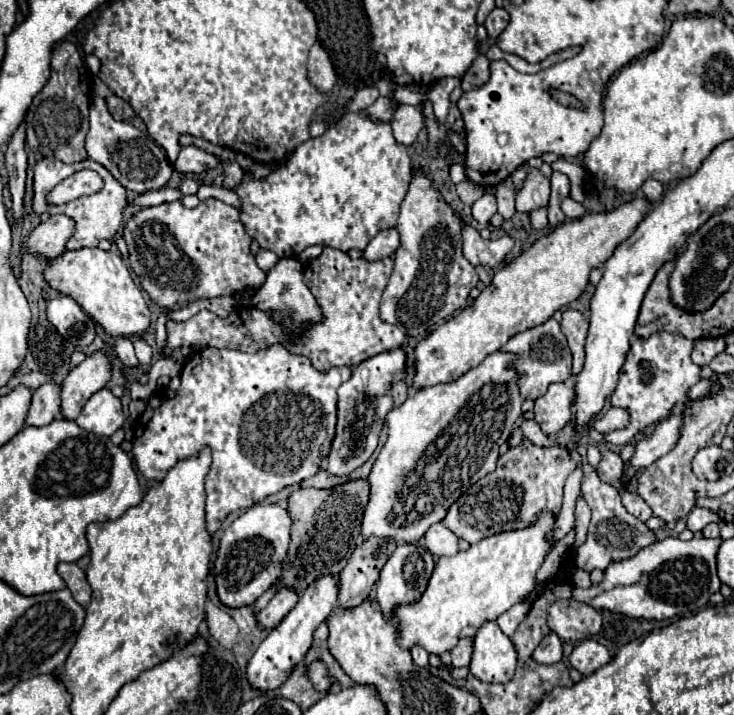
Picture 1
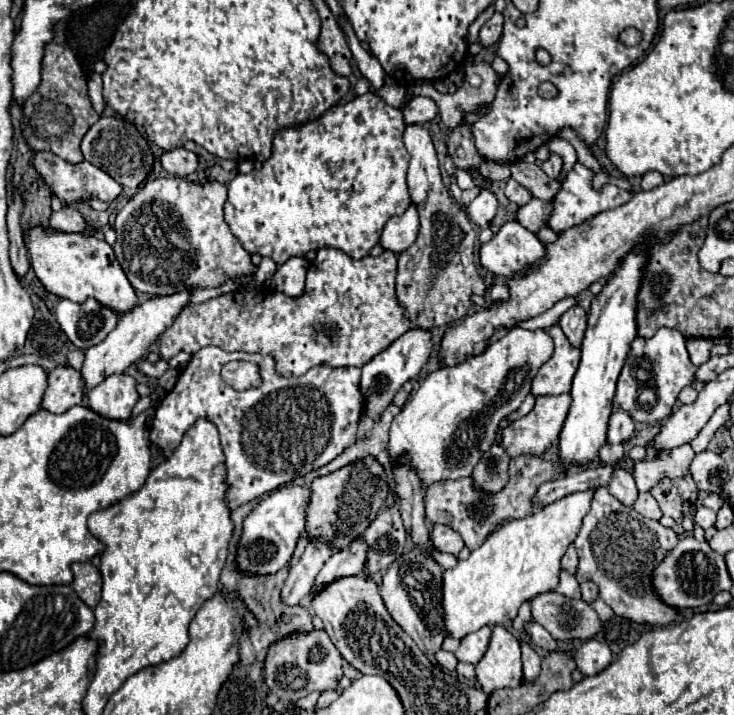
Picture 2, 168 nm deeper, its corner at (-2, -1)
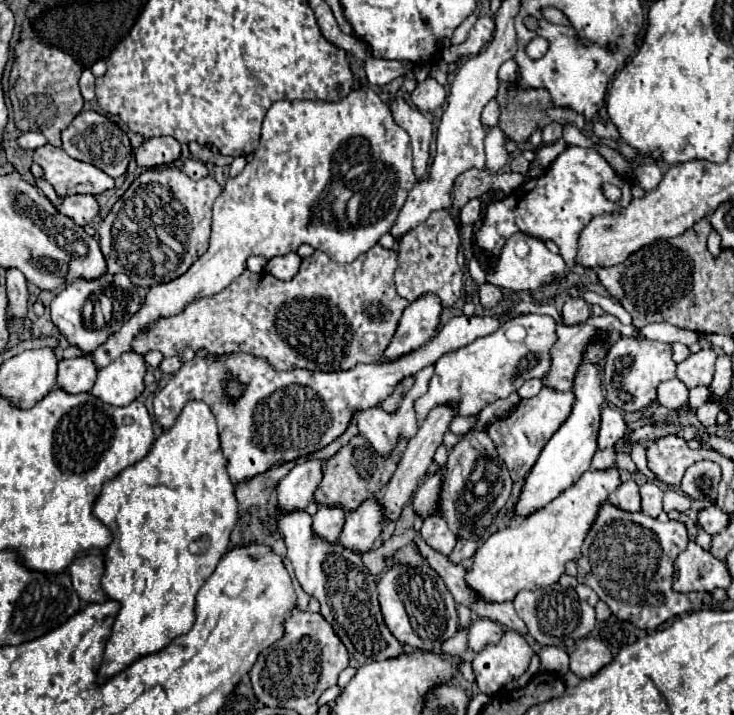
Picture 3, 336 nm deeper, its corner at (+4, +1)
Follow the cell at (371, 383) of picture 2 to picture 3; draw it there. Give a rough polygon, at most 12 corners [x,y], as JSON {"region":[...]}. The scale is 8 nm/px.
{"region":[[442,300],[410,302],[384,356],[396,360],[436,334]]}

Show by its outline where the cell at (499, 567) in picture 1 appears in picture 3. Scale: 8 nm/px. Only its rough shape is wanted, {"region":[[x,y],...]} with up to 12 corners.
{"region":[[588,470],[494,532],[468,586],[490,602],[556,584],[620,470]]}

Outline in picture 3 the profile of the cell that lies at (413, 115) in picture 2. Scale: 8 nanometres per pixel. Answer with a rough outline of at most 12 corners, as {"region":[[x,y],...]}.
{"region":[[426,78],[412,92],[412,104],[422,112],[442,106],[446,90]]}

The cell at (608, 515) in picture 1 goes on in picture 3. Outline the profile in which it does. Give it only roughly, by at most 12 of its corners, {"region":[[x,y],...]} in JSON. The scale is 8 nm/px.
{"region":[[600,508],[578,564],[614,616],[652,632],[710,604],[672,590],[688,532]]}

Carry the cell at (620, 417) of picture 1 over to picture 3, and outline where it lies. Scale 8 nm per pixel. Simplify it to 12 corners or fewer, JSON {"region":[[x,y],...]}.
{"region":[[602,408],[598,450],[614,446],[626,434],[618,408]]}

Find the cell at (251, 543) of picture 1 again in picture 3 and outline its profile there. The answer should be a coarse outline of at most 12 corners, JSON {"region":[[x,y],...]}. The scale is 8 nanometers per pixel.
{"region":[[322,460],[298,462],[276,486],[276,506],[302,510],[322,480]]}

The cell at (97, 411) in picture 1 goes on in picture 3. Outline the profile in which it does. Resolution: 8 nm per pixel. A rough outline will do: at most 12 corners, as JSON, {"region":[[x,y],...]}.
{"region":[[134,350],[100,368],[92,394],[128,406],[144,392]]}

